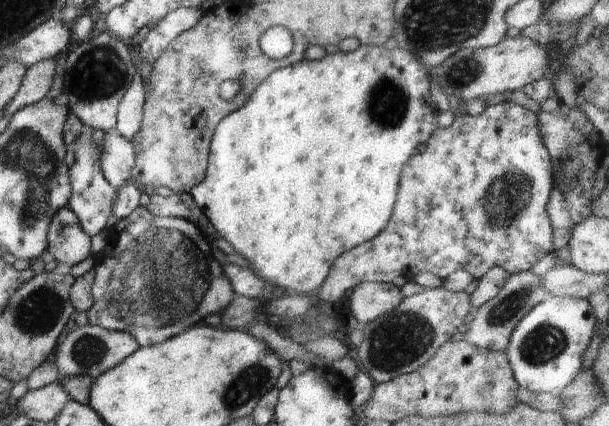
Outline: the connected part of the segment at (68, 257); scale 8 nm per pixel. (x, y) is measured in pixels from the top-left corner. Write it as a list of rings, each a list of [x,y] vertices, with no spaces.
[[[68,205],[58,208],[53,215],[48,228],[47,244],[48,258],[55,258],[61,270],[79,264],[92,254],[90,236]]]

